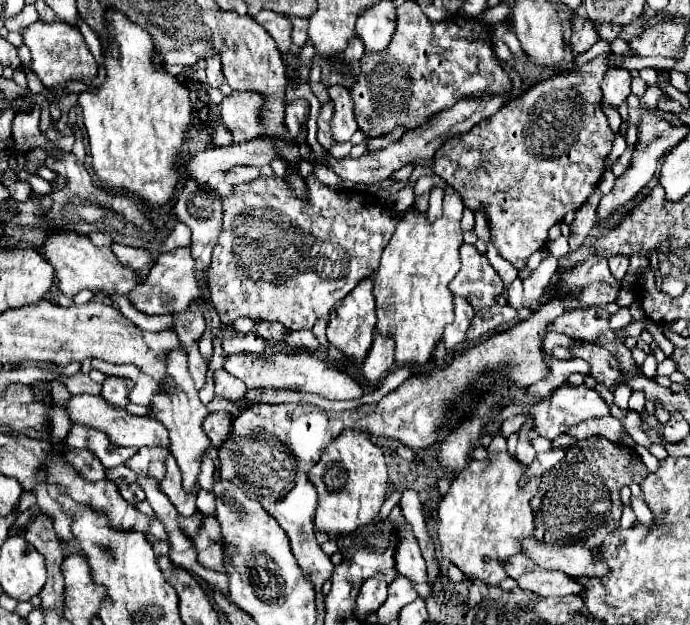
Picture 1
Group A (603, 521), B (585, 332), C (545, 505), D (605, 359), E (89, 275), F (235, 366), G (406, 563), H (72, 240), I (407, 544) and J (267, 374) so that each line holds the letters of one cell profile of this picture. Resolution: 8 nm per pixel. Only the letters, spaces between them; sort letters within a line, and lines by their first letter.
A C
B
D
E H
F J
G I

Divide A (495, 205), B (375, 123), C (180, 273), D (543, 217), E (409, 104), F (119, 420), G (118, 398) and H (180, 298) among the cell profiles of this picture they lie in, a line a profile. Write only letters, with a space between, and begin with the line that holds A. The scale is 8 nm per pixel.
A D
B E
C H
F
G

